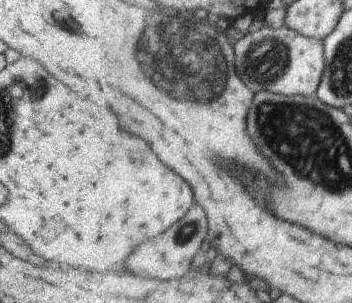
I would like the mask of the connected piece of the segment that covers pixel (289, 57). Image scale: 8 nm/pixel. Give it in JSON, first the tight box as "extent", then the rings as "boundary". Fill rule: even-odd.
{"extent":[234,24,327,97],"boundary":[[[285,24],[278,28],[266,25],[242,36],[234,43],[234,51],[239,76],[253,92],[268,90],[284,95],[310,97],[317,94],[327,68],[325,40],[305,36]]]}

